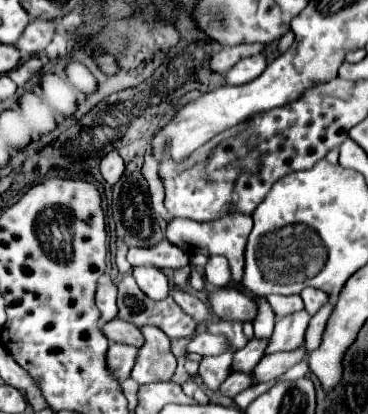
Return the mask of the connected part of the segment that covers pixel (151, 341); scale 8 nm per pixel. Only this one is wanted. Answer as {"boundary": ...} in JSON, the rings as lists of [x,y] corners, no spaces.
{"boundary":[[[143,327],[145,345],[137,353],[137,363],[131,369],[131,379],[139,385],[169,381],[175,371],[175,357],[169,351],[169,337],[159,327]]]}

